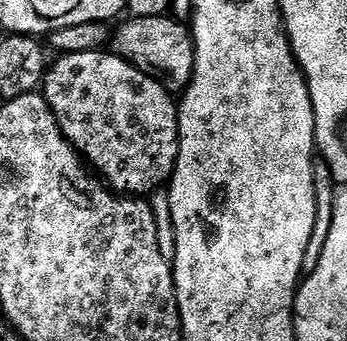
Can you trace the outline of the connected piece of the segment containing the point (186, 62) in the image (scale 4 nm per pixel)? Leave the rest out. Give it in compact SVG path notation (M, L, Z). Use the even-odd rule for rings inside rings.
M128 18L128 23L121 24L119 31L117 27L117 38L113 47L122 59L151 75L168 91L182 93L187 90L192 77L195 76L195 41L184 24L182 27L177 20L171 18Z

